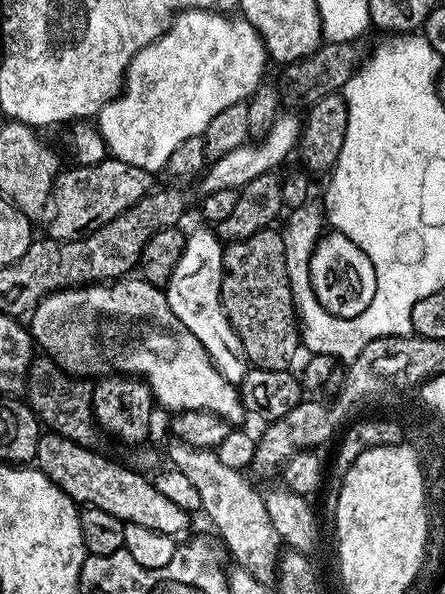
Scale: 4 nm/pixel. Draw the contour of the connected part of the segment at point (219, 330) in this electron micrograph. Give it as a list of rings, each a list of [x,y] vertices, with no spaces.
[[[201,226],[187,234],[183,253],[164,286],[165,297],[178,321],[198,339],[220,374],[238,387],[250,367],[241,340],[238,339],[221,303],[225,248],[213,228]]]

